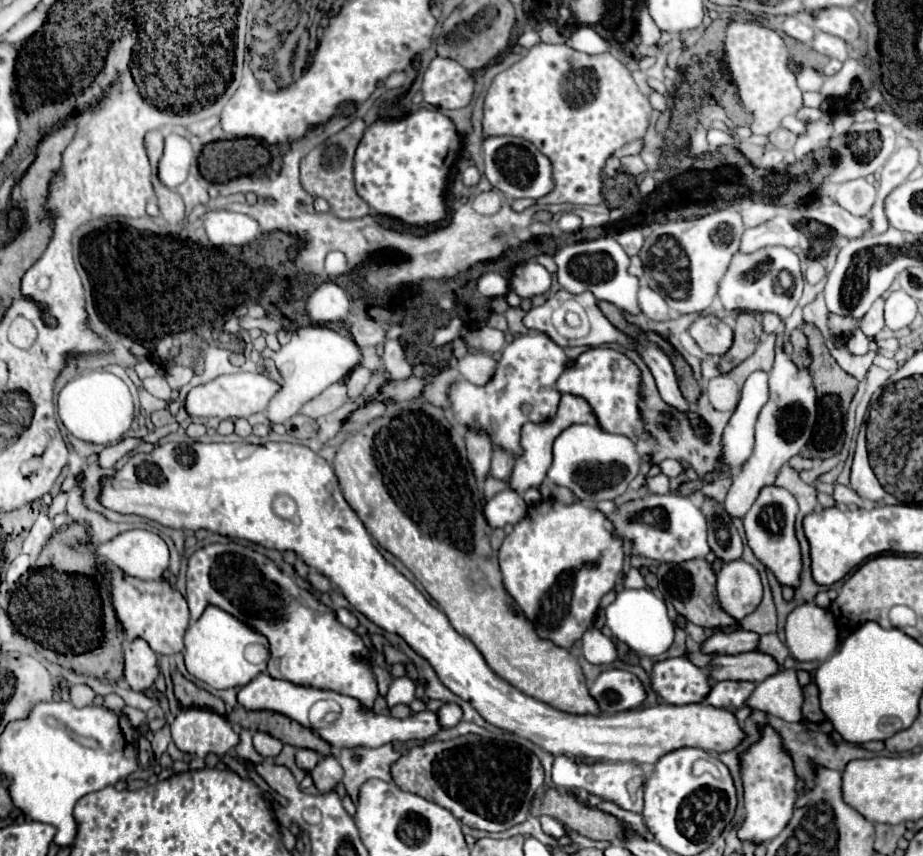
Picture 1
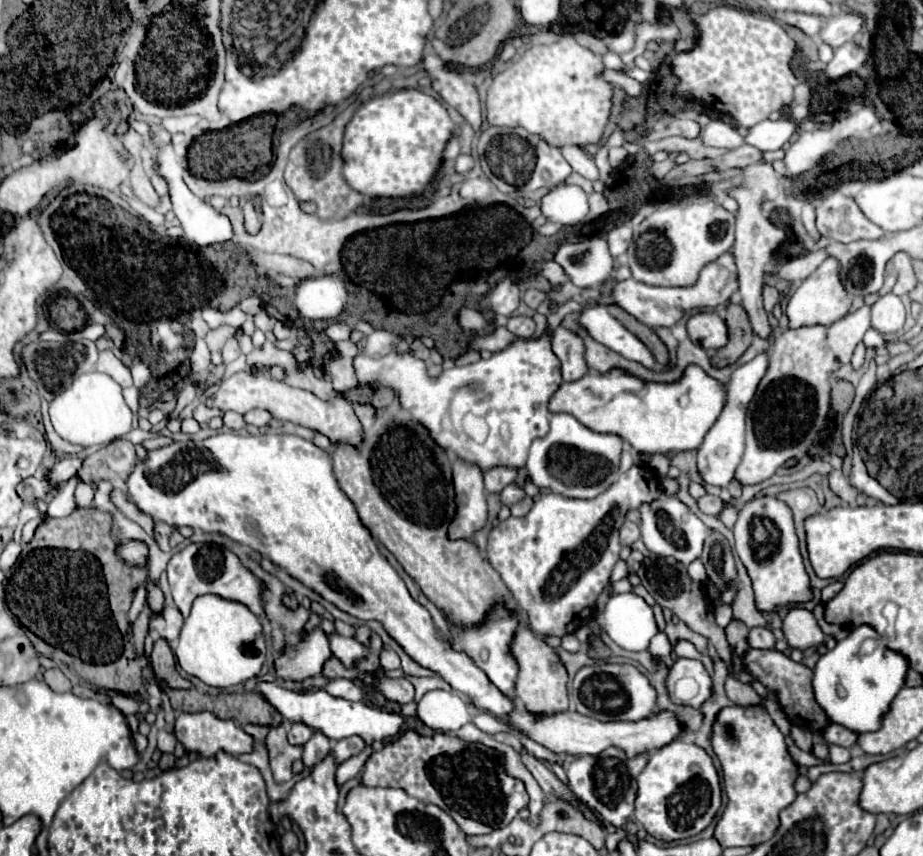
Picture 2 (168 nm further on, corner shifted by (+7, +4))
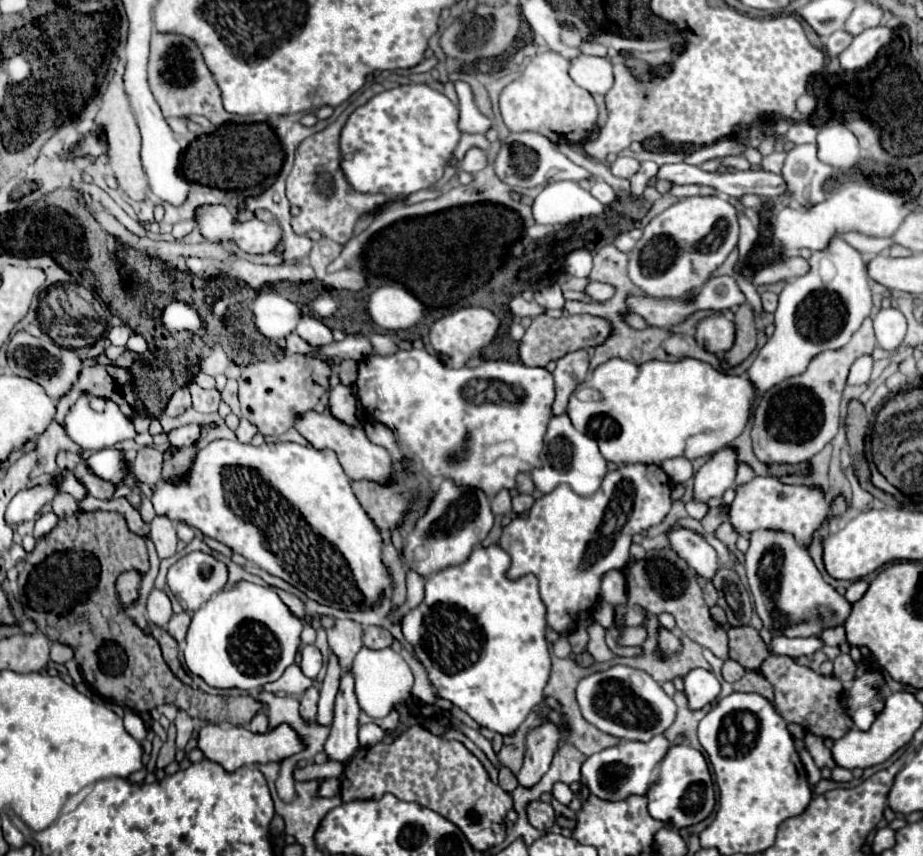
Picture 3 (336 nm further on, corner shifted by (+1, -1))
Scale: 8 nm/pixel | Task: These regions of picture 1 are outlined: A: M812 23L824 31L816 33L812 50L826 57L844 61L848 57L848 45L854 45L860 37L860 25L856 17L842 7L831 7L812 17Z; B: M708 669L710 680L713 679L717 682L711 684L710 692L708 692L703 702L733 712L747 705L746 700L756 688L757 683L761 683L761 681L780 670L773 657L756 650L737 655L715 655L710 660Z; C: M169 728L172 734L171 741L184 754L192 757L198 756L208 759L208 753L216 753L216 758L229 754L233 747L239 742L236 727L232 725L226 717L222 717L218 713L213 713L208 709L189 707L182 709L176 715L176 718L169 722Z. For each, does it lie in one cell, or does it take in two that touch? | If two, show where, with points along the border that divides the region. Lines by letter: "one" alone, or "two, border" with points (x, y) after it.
A: two, border (824, 33), (833, 34), (848, 44)
B: two, border (717, 682), (720, 680), (750, 680), (755, 684)
C: one

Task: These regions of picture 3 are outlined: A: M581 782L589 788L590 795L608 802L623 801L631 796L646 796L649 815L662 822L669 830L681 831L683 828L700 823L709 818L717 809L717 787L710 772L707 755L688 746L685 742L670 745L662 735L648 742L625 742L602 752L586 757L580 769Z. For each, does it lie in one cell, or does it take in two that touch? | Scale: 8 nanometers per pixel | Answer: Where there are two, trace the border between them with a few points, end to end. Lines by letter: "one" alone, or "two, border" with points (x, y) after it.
A: two, border (670, 745), (656, 767), (655, 777), (645, 791), (646, 795)

